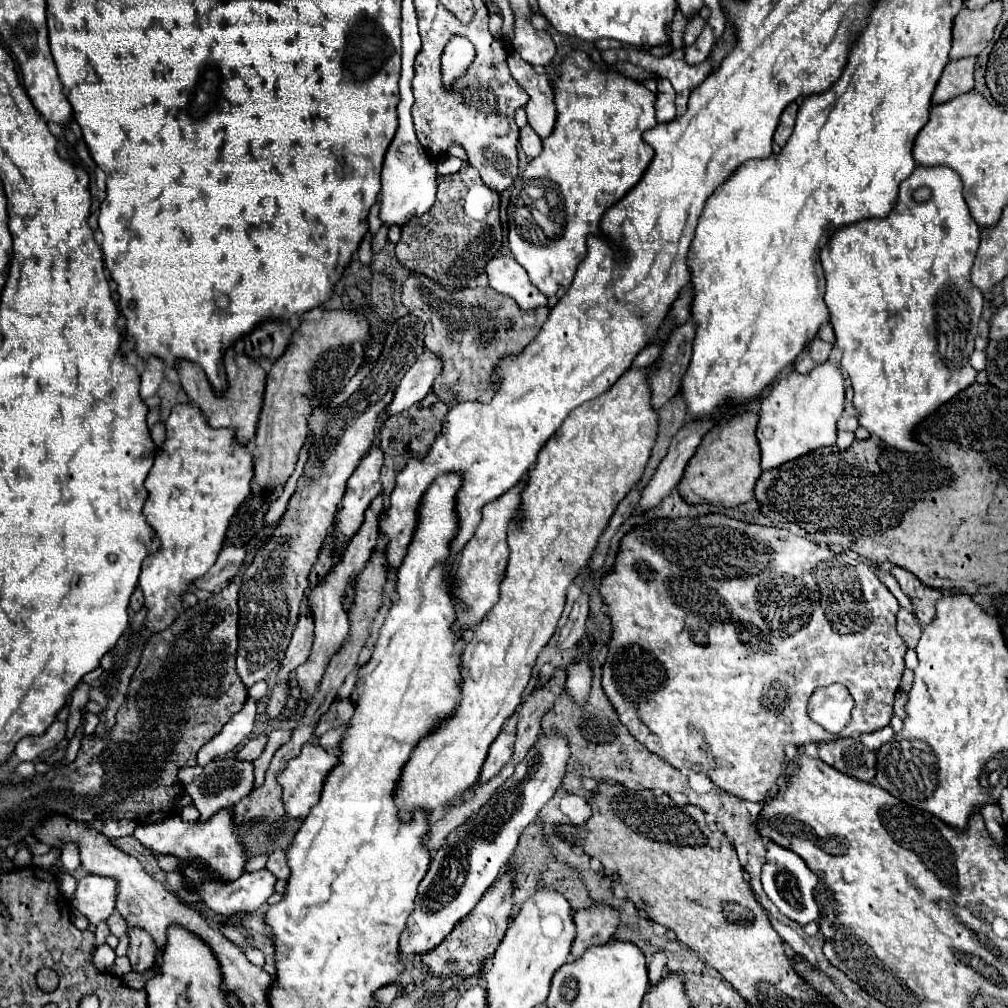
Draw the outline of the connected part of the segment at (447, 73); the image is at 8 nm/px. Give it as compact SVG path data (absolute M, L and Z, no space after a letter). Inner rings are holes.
M452 38L442 54L442 80L444 86L452 86L456 78L460 78L460 74L464 74L464 70L468 70L468 66L472 64L474 58L474 46L466 40L466 38Z

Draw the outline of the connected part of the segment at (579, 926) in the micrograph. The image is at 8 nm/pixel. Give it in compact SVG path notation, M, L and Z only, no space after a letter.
M592 906L574 914L576 938L572 942L572 958L578 960L590 946L608 944L616 932L620 914L610 906Z

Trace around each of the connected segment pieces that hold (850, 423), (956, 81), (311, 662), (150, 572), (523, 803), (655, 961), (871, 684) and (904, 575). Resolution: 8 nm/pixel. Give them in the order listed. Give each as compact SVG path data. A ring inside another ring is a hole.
M846 384L846 408L838 420L838 430L854 432L856 428L858 428L858 414L856 414L856 408L852 404L852 386Z
M976 56L950 60L940 76L940 82L934 90L932 100L948 102L950 98L956 98L958 94L970 92L974 88L974 66L976 66Z
M376 496L366 510L364 524L360 526L356 536L346 546L342 560L336 562L332 566L332 570L328 572L328 576L308 592L308 608L310 608L310 614L314 618L314 644L312 644L312 652L310 652L308 660L296 668L296 680L300 684L300 700L302 702L314 696L332 654L342 646L344 638L348 636L350 624L348 624L348 612L344 610L342 600L352 590L352 580L364 570L364 566L368 564L368 560L374 552L376 538L378 538L378 516L380 516L380 512L382 512L382 496Z
M178 404L172 408L166 422L166 436L146 478L150 496L144 506L144 518L154 526L162 542L160 552L142 562L138 580L146 598L146 628L150 632L160 632L174 622L176 614L182 612L182 594L192 580L204 576L216 562L230 518L250 494L250 480L254 476L248 446L236 440L234 430L212 428L194 404Z
M540 738L516 766L512 778L496 790L478 814L472 814L472 818L446 836L444 846L436 850L430 870L418 886L416 910L410 914L400 938L402 954L426 954L436 948L452 932L456 922L474 910L484 892L492 888L500 870L508 866L524 828L538 816L540 808L562 784L568 756L564 738Z
M664 952L654 954L654 958L650 960L650 964L648 964L648 978L650 978L650 986L654 986L654 984L658 984L658 982L660 982L660 978L662 978L662 970L664 970L664 962L666 962Z
M706 514L700 518L654 518L646 524L634 526L626 536L622 536L614 566L600 582L600 596L610 610L612 622L612 638L608 642L608 654L602 666L602 688L610 704L614 706L618 720L640 744L644 744L656 756L668 760L674 768L702 772L718 788L738 798L760 804L768 798L786 762L784 744L792 744L798 748L806 742L818 744L836 738L822 730L822 726L814 724L806 712L808 700L818 686L840 682L856 700L850 724L842 730L842 736L852 736L854 732L874 732L890 722L894 694L906 668L904 654L908 646L896 634L896 614L900 608L898 600L862 560L852 562L848 558L836 558L836 554L828 546L816 544L810 538L794 536L784 528L766 528L740 522L724 514Z
M896 566L892 568L892 576L898 580L902 592L910 598L920 624L922 626L930 624L934 620L934 616L936 616L936 608L934 606L940 600L942 592L924 586L914 574L908 574L908 570L900 570Z

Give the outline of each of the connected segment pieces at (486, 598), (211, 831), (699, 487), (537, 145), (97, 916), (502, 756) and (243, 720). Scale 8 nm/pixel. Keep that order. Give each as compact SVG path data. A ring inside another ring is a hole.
M518 482L518 486L510 488L508 492L504 492L500 498L496 498L494 502L486 504L482 508L482 520L474 532L474 536L468 540L468 544L464 546L464 550L460 552L460 560L456 566L456 584L454 584L454 596L460 602L458 606L468 606L468 610L460 610L458 614L458 624L464 626L464 630L470 630L476 620L484 618L492 606L498 602L500 598L500 582L504 578L506 572L506 564L508 564L508 544L506 544L506 532L510 522L514 522L520 516L520 508L522 508L522 490L524 490L526 482Z
M226 808L220 810L218 814L214 814L206 824L200 822L184 822L180 816L172 816L168 818L168 822L158 822L152 826L136 826L134 836L136 840L154 852L160 854L172 854L176 856L180 862L190 864L190 874L186 876L188 888L196 888L196 880L204 882L206 878L216 878L216 880L236 880L238 876L242 876L244 864L248 860L242 844L236 838L236 824L232 822L232 812L228 812Z
M746 410L738 416L724 420L714 426L698 446L694 458L688 462L684 476L678 484L680 496L688 504L716 504L724 508L736 508L754 496L754 484L762 472L760 468L760 446L756 440L758 412Z
M524 126L520 130L520 146L528 158L536 158L542 152L542 140L530 126Z
M86 874L78 880L72 904L88 918L92 926L96 926L114 912L116 882L112 878Z
M512 730L500 732L500 736L494 740L494 744L492 744L490 750L488 750L488 758L486 758L486 762L484 762L484 766L482 766L480 778L478 778L478 782L474 784L474 788L482 786L484 782L488 782L492 776L496 776L496 774L502 770L502 766L504 766L504 764L510 760L510 756L512 756L514 740L516 740L516 734L514 734Z
M248 698L244 702L244 708L230 718L230 722L222 728L222 732L216 734L210 742L206 742L200 748L198 764L206 766L216 756L222 756L222 754L236 750L252 732L254 718L256 718L256 702L254 702L254 698Z

